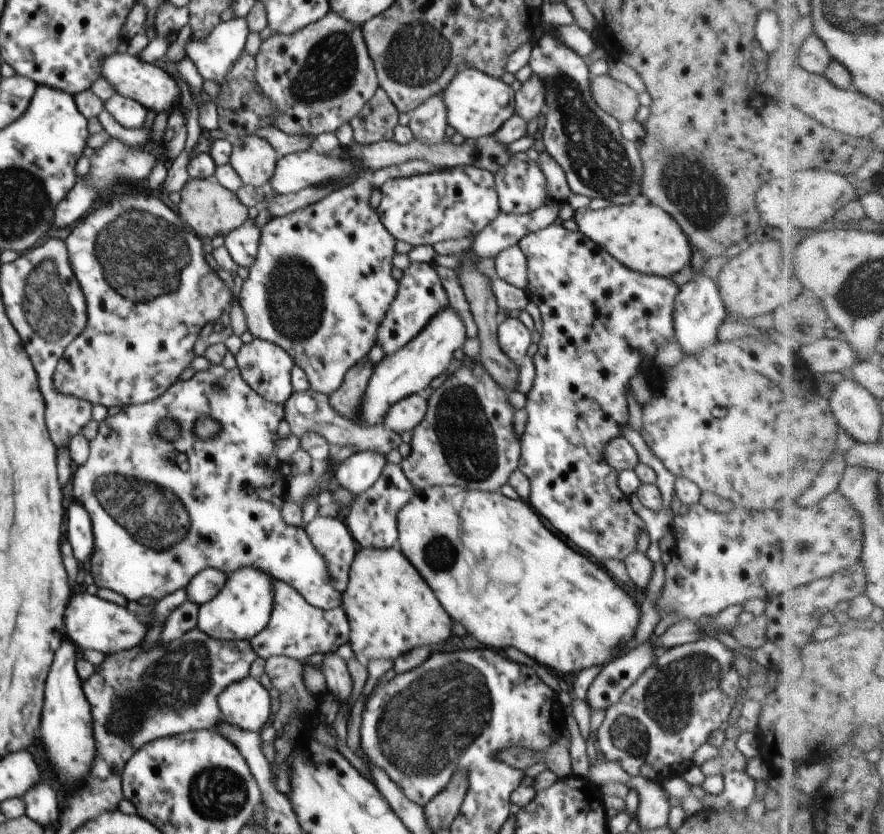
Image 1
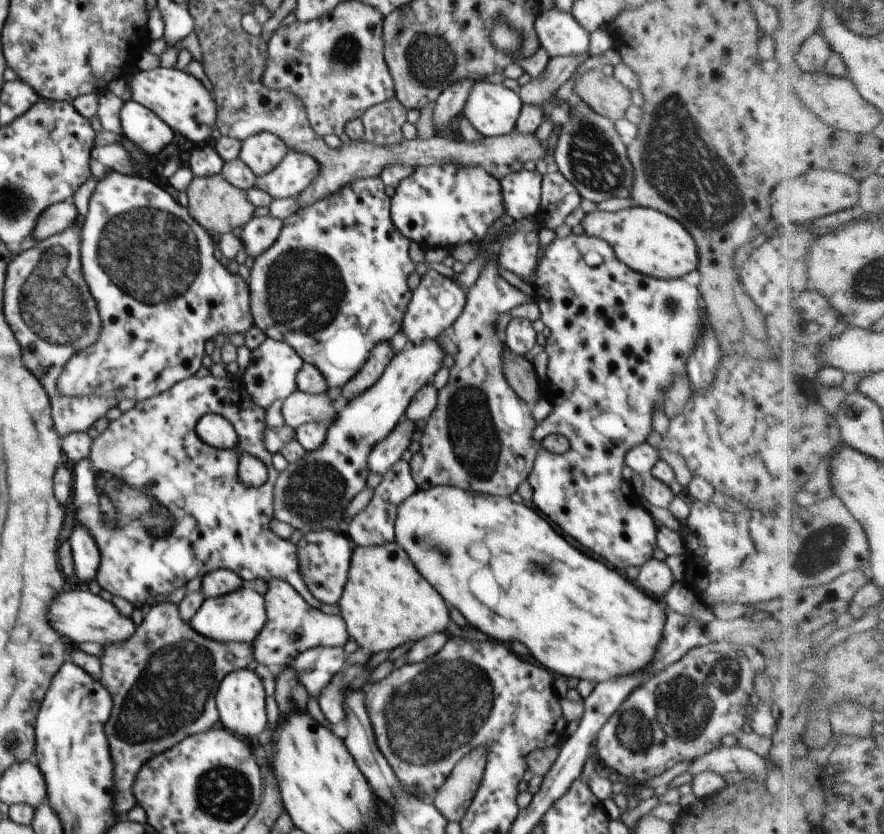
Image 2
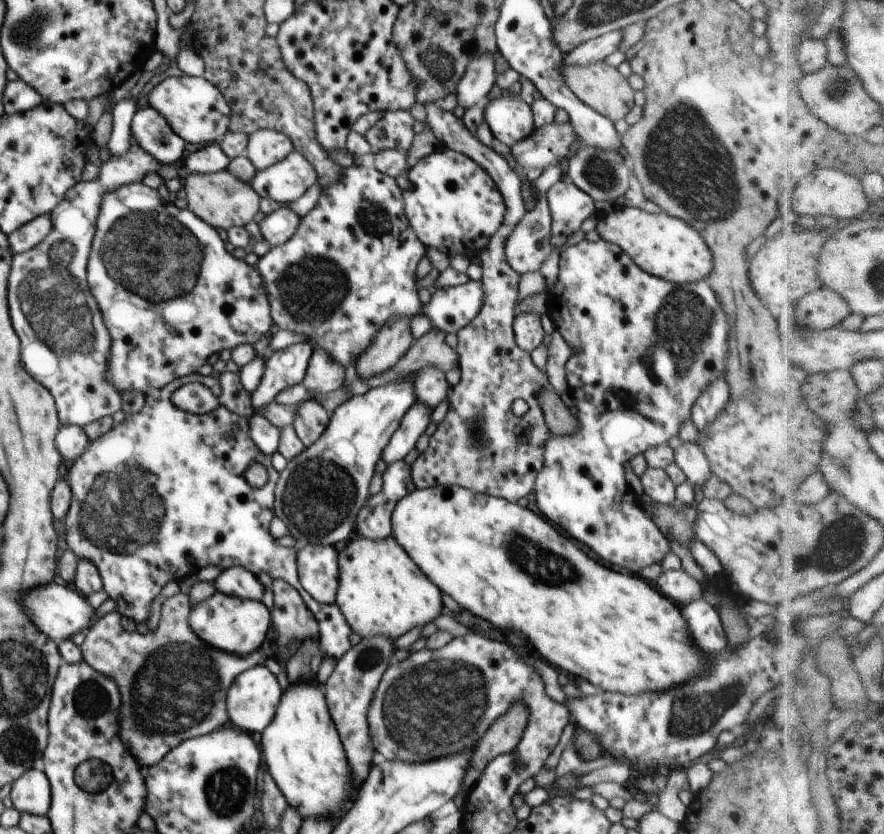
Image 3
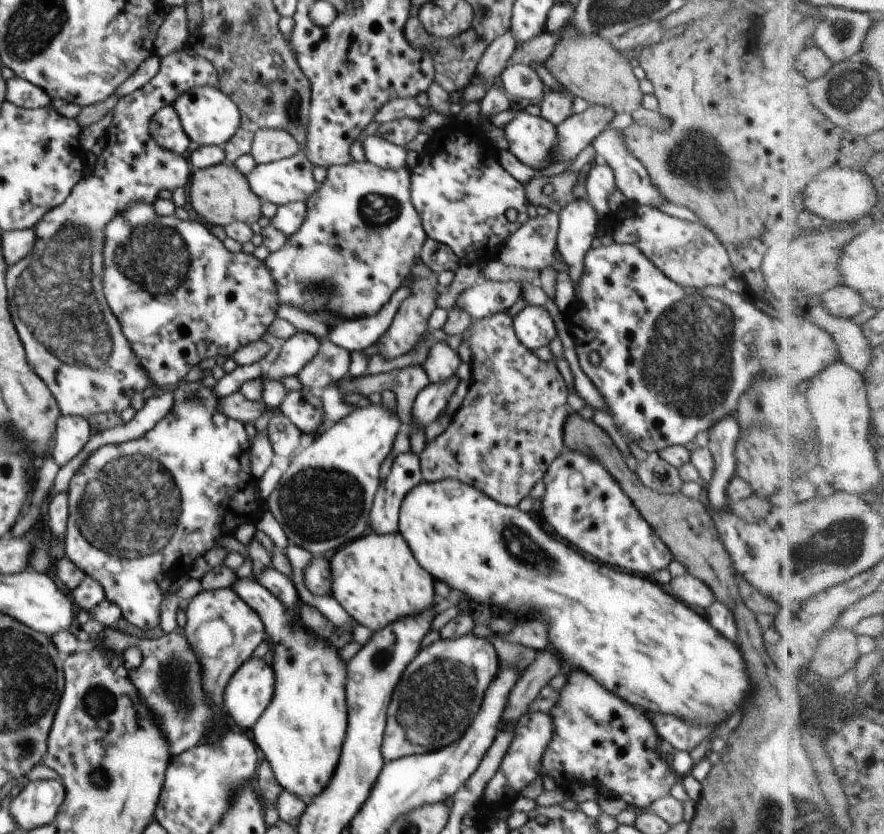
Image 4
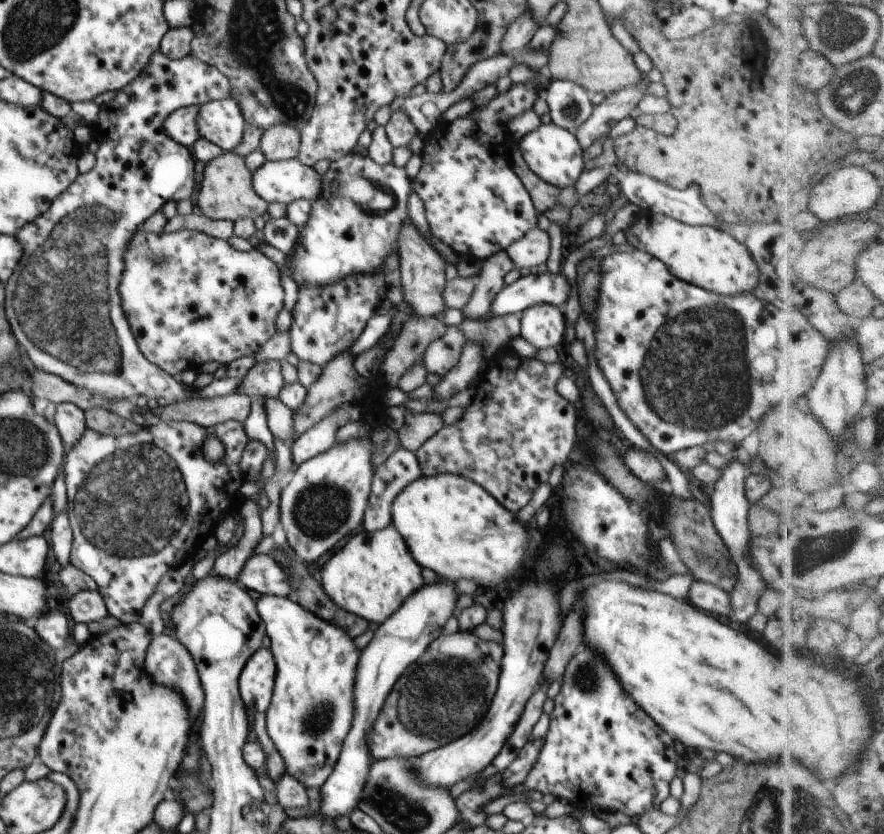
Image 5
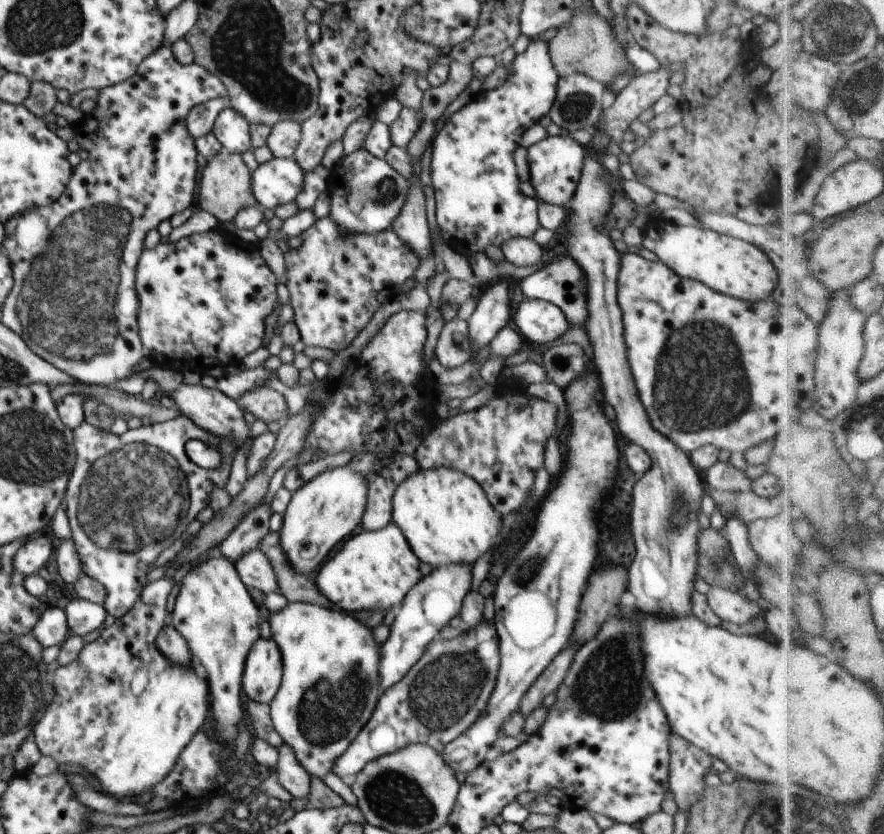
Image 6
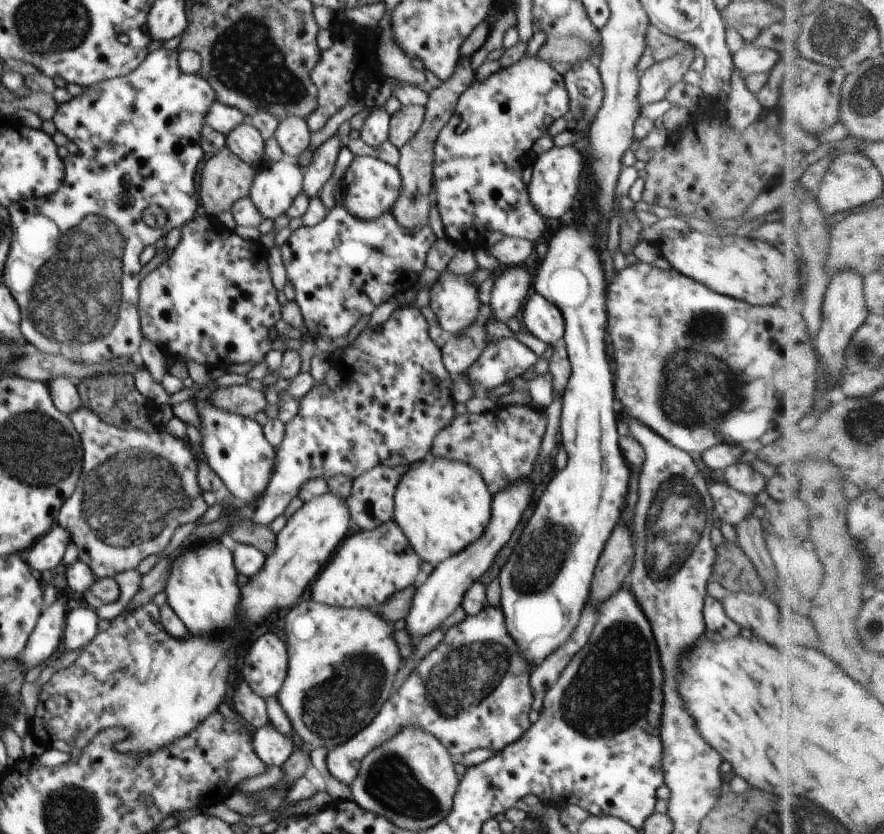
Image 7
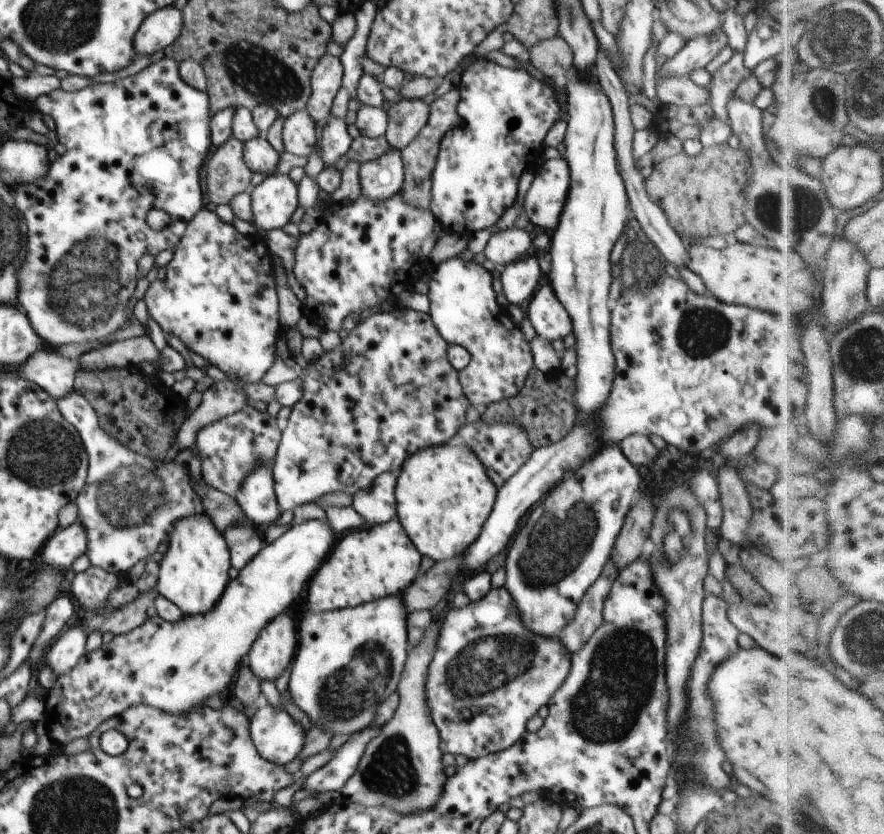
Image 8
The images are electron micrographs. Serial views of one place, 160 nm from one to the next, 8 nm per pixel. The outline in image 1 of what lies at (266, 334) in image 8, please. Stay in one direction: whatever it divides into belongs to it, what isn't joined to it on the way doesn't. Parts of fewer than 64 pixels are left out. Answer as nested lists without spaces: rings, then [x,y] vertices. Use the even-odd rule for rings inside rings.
[[[137,188],[135,191],[133,189],[115,195],[113,200],[100,206],[98,210],[94,210],[86,218],[82,218],[64,242],[67,246],[71,267],[86,297],[88,320],[86,328],[66,347],[63,357],[58,361],[53,374],[55,389],[62,394],[84,399],[93,405],[102,405],[106,408],[112,408],[112,406],[124,408],[128,405],[141,405],[153,401],[164,394],[170,386],[179,380],[180,374],[191,366],[192,361],[196,358],[194,343],[199,337],[202,327],[209,322],[217,321],[223,312],[229,312],[232,301],[235,299],[230,288],[226,286],[223,279],[218,277],[217,269],[211,263],[208,254],[204,253],[204,240],[189,227],[189,224],[183,220],[175,207],[169,204],[161,193],[141,192]],[[164,246],[166,248],[172,246],[172,250],[178,250],[178,252],[176,254],[164,252]]]

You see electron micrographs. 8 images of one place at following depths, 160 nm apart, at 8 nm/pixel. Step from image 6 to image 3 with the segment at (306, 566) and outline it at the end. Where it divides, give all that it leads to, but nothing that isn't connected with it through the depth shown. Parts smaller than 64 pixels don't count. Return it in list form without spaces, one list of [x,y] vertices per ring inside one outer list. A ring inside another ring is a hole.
[[[414,377],[408,381],[388,383],[380,387],[371,387],[364,395],[354,395],[330,414],[330,420],[324,434],[287,462],[287,467],[279,472],[275,488],[273,513],[284,524],[289,534],[302,544],[328,545],[341,547],[356,536],[357,516],[370,496],[370,480],[375,474],[374,468],[381,459],[386,445],[400,426],[403,414],[417,400],[413,390]]]

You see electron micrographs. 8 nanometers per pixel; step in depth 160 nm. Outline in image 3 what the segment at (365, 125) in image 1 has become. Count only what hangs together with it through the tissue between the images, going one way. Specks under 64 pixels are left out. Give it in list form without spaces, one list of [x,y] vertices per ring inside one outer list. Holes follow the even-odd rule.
[[[409,109],[386,111],[365,134],[372,152],[382,149],[398,149],[406,152],[414,140],[415,133],[412,131],[414,121]]]

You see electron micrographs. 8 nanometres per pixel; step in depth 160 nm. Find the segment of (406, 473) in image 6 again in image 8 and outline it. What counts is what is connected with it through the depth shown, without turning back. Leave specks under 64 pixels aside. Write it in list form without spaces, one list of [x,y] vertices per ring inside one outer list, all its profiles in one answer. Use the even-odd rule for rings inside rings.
[[[386,471],[379,474],[366,490],[353,495],[351,506],[369,525],[387,523],[397,516],[395,486],[397,474]]]

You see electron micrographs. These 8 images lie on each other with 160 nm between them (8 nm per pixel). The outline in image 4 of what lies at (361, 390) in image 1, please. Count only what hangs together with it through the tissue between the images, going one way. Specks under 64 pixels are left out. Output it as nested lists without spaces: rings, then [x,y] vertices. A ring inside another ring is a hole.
[[[418,256],[418,262],[411,268],[410,276],[413,280],[410,285],[410,296],[403,299],[398,312],[394,318],[390,320],[390,328],[384,332],[375,344],[378,347],[379,354],[388,360],[410,352],[421,340],[421,337],[430,331],[428,320],[430,320],[430,314],[432,314],[437,307],[440,288],[438,281],[436,281],[438,274],[423,263]]]

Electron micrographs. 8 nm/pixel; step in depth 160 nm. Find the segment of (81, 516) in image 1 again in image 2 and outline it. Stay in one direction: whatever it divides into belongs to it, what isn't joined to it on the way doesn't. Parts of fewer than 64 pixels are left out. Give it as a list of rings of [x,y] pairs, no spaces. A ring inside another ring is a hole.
[[[76,526],[68,542],[70,542],[70,548],[72,548],[74,572],[78,580],[87,584],[90,580],[95,580],[101,556],[88,529]]]

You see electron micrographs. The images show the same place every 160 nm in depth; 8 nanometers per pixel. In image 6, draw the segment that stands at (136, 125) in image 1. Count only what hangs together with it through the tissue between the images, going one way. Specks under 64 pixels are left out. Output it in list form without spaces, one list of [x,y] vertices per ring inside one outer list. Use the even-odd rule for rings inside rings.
[[[216,97],[190,109],[186,119],[188,132],[195,139],[212,132],[218,115],[228,106],[227,97]]]

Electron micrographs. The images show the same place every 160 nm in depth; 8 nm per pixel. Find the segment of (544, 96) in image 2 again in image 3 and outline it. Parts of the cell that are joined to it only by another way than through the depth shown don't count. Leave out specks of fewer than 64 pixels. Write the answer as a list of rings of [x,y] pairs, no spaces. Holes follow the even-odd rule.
[[[612,31],[608,34],[590,39],[577,46],[571,53],[564,54],[564,64],[584,65],[604,61],[612,52],[618,50],[622,42],[622,31]]]

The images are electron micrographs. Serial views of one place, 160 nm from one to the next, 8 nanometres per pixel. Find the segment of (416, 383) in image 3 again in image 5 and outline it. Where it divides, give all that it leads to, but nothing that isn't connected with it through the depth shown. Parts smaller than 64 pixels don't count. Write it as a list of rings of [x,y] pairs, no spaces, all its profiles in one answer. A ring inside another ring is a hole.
[[[448,325],[446,333],[431,342],[423,354],[423,364],[427,372],[443,377],[459,361],[465,336],[459,325]]]

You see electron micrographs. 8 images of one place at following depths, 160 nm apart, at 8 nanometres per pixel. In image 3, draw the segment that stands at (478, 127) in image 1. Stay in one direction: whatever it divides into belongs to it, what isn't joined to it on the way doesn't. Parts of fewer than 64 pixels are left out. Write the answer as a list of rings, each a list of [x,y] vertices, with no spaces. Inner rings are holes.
[[[505,96],[490,101],[488,107],[485,108],[484,121],[488,123],[488,126],[493,132],[493,136],[509,147],[528,138],[533,133],[533,130],[537,128],[534,124],[531,106],[520,98],[510,99]]]

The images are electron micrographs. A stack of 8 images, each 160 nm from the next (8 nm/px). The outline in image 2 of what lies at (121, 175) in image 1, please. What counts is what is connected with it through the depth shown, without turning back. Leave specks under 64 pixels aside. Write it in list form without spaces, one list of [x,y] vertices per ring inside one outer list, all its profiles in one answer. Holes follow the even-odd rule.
[[[72,200],[49,206],[37,218],[30,237],[36,241],[44,240],[53,234],[62,232],[70,223],[76,221],[77,209]]]

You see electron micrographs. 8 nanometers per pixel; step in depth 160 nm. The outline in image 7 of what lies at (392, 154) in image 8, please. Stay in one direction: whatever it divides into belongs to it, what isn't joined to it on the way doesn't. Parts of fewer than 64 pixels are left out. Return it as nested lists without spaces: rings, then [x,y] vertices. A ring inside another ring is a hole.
[[[355,156],[343,180],[348,181],[344,184],[344,188],[350,188],[351,191],[344,192],[346,196],[343,196],[338,205],[345,206],[351,215],[363,219],[375,219],[386,211],[392,211],[402,184],[397,167],[369,156]]]

